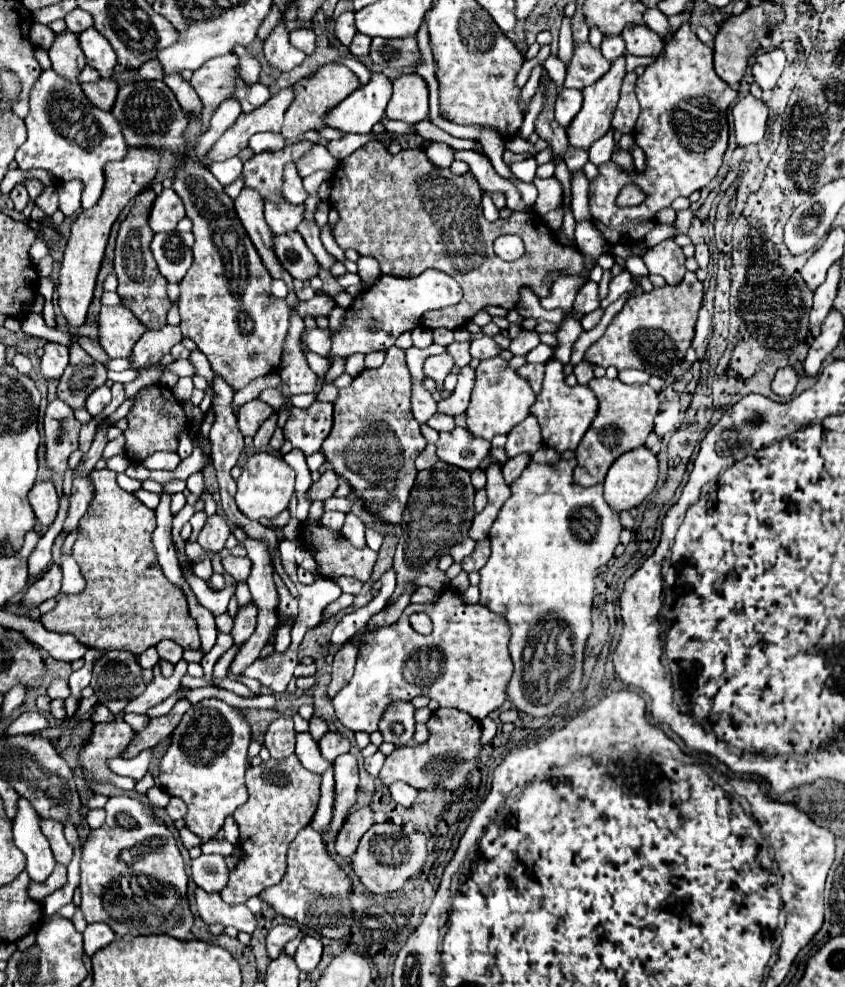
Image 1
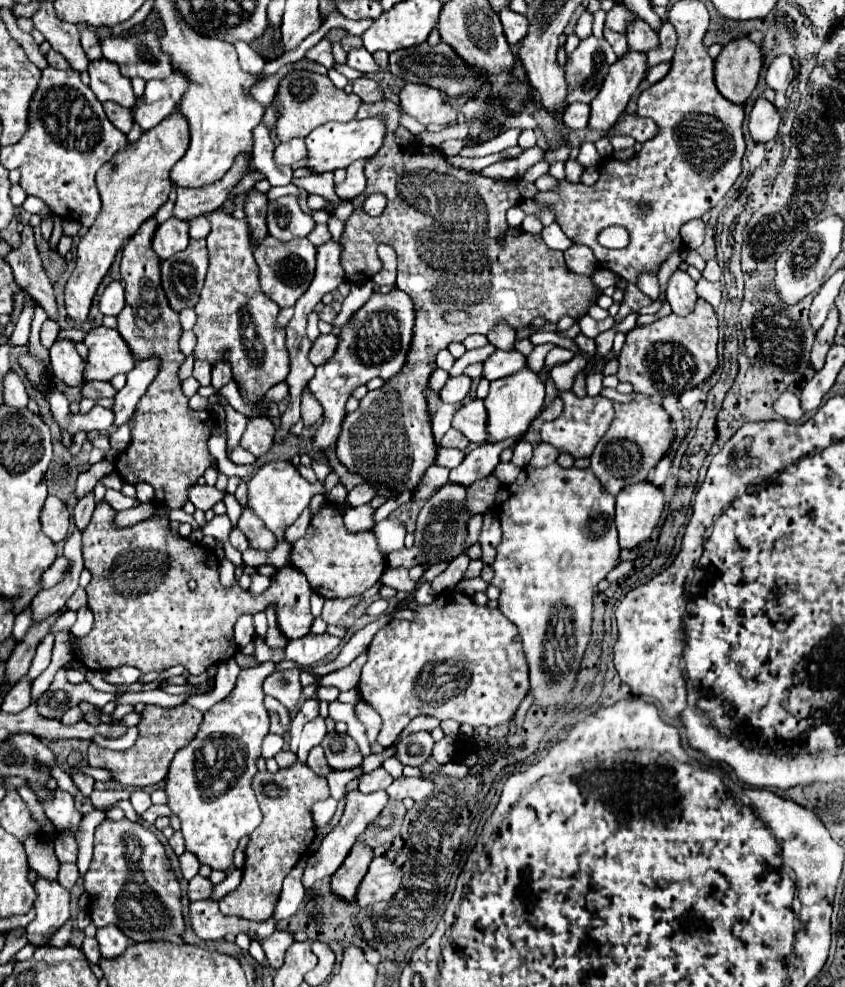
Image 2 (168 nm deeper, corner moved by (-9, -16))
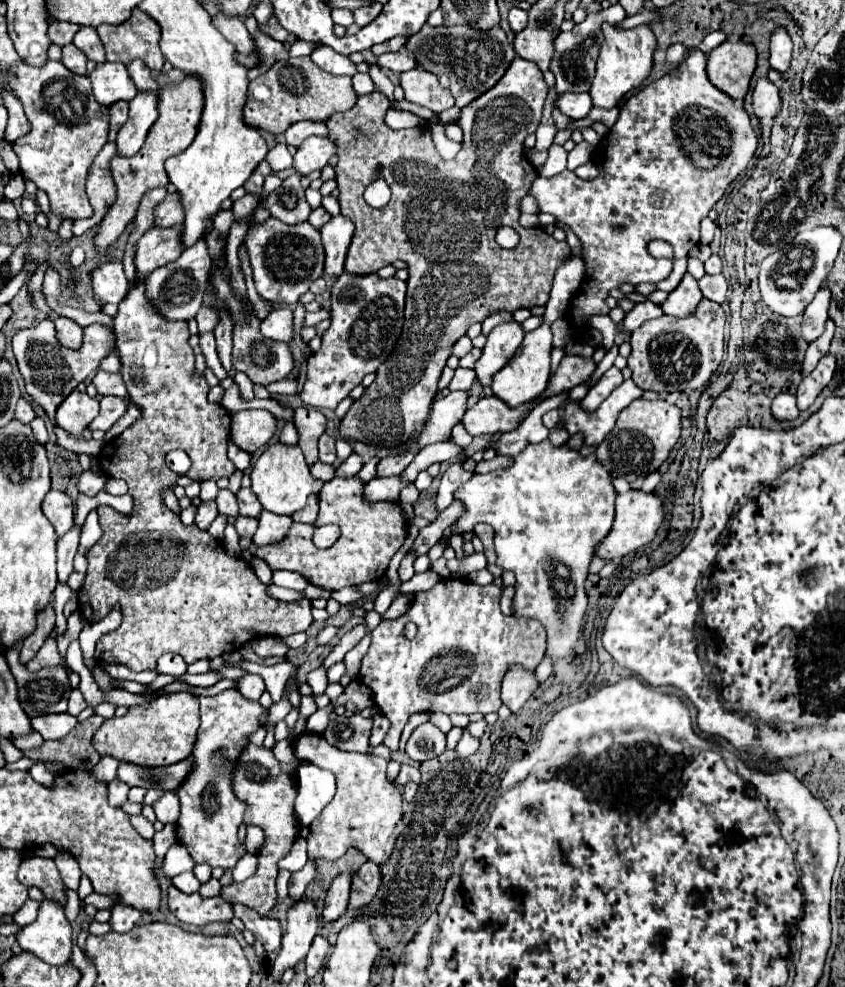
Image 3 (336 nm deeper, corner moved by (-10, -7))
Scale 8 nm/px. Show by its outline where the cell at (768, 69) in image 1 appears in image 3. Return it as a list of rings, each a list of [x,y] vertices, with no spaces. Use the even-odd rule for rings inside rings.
[[[777,27],[771,33],[771,67],[777,69],[779,73],[785,73],[791,63],[791,37],[785,27]]]

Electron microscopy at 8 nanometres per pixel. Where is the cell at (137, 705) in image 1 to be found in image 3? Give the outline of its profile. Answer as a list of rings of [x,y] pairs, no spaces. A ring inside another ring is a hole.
[[[55,713],[55,715],[43,715],[33,719],[33,729],[43,735],[43,739],[63,739],[73,727],[77,725],[77,719],[69,713]]]

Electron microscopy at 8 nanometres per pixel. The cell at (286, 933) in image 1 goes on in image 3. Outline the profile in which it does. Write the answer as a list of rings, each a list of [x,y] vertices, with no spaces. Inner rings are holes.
[[[233,903],[235,915],[245,923],[245,929],[249,929],[255,939],[265,947],[267,953],[277,953],[281,947],[281,925],[277,919],[261,917],[253,909],[249,909],[243,903]]]

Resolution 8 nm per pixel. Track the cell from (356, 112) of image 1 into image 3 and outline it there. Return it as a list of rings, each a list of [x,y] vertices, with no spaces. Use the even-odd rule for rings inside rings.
[[[309,137],[297,147],[297,153],[293,155],[293,169],[299,175],[309,175],[323,169],[331,155],[337,155],[337,147],[331,143],[331,139]]]

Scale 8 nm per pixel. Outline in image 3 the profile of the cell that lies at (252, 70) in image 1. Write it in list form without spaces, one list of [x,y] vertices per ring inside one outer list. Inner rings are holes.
[[[217,13],[211,17],[213,25],[223,33],[225,39],[229,39],[239,53],[251,53],[253,51],[253,39],[249,31],[243,25],[241,17],[227,17],[225,13]]]

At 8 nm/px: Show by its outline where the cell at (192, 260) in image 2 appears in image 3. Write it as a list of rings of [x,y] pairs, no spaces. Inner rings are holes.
[[[201,239],[201,243],[195,243],[195,247],[191,247],[191,251],[183,251],[175,263],[159,267],[159,271],[153,271],[151,275],[145,277],[147,301],[153,307],[157,307],[167,321],[195,319],[195,315],[203,305],[203,287],[207,287],[209,269],[211,269],[211,257],[207,255],[205,239]]]

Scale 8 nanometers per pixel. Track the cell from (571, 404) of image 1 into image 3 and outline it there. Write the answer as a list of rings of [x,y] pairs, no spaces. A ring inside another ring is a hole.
[[[625,379],[593,413],[583,413],[579,403],[569,403],[563,409],[565,429],[569,431],[569,435],[583,433],[585,445],[599,445],[605,435],[615,427],[619,413],[641,395],[643,389],[639,389],[633,379]]]

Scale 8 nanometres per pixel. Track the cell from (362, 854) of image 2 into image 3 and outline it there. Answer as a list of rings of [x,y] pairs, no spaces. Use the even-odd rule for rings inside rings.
[[[339,875],[333,879],[333,883],[327,891],[323,913],[321,913],[323,921],[335,921],[347,911],[349,887],[351,887],[351,875]]]

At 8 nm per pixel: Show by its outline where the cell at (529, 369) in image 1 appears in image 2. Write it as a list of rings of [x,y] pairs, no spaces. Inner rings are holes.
[[[554,398],[554,400],[552,400],[552,402],[542,410],[540,418],[542,418],[542,420],[554,420],[554,418],[560,416],[560,412],[562,412],[562,400]]]

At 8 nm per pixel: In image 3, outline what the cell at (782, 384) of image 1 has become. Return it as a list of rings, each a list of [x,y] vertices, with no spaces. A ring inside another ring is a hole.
[[[779,393],[771,403],[771,415],[777,421],[793,421],[799,417],[799,409],[795,405],[795,395]]]

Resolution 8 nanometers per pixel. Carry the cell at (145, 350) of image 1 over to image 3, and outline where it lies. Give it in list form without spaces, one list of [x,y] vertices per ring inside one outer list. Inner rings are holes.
[[[101,397],[101,411],[99,415],[93,419],[93,423],[89,423],[87,429],[95,431],[109,431],[127,411],[127,403],[123,399],[115,399],[115,397]]]

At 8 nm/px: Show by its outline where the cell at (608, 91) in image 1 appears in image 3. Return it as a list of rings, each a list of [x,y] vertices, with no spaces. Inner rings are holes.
[[[611,23],[601,25],[605,41],[601,45],[599,57],[597,57],[597,73],[591,85],[591,99],[595,107],[611,109],[617,107],[619,99],[623,99],[629,91],[637,89],[651,73],[653,67],[653,51],[655,51],[655,35],[649,25],[639,25],[635,29],[621,29]]]

